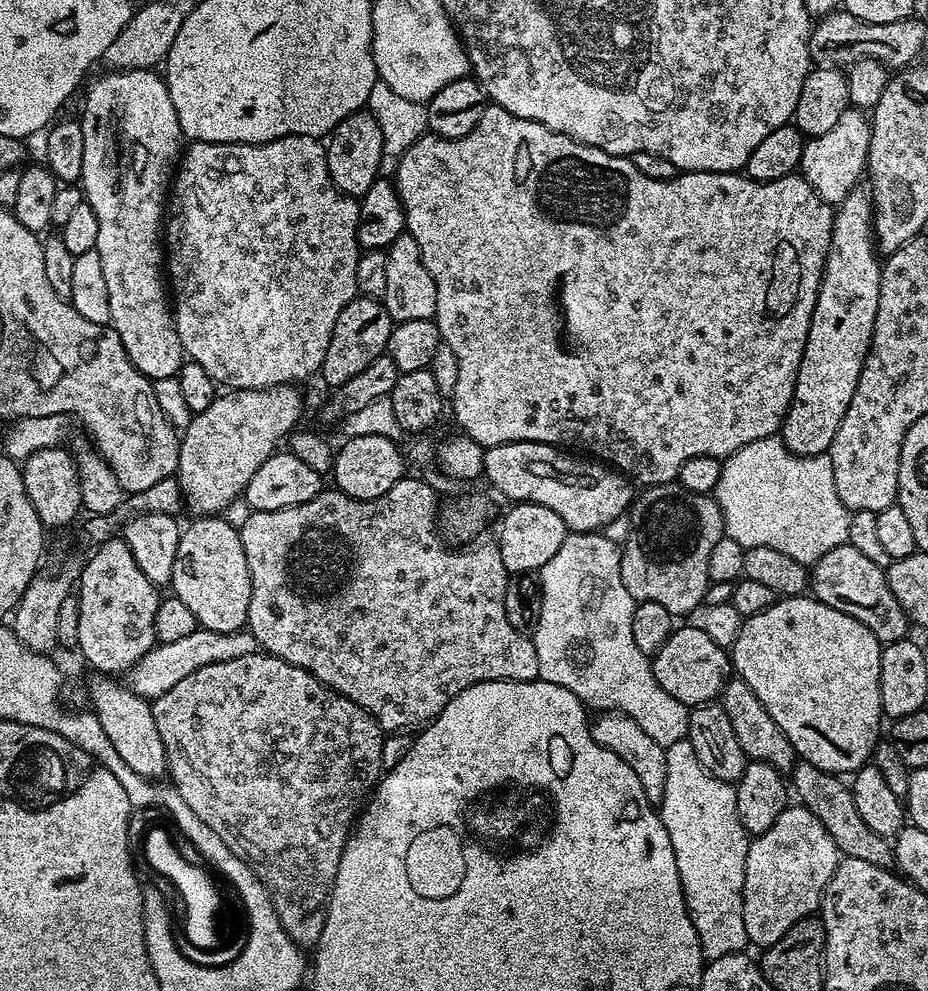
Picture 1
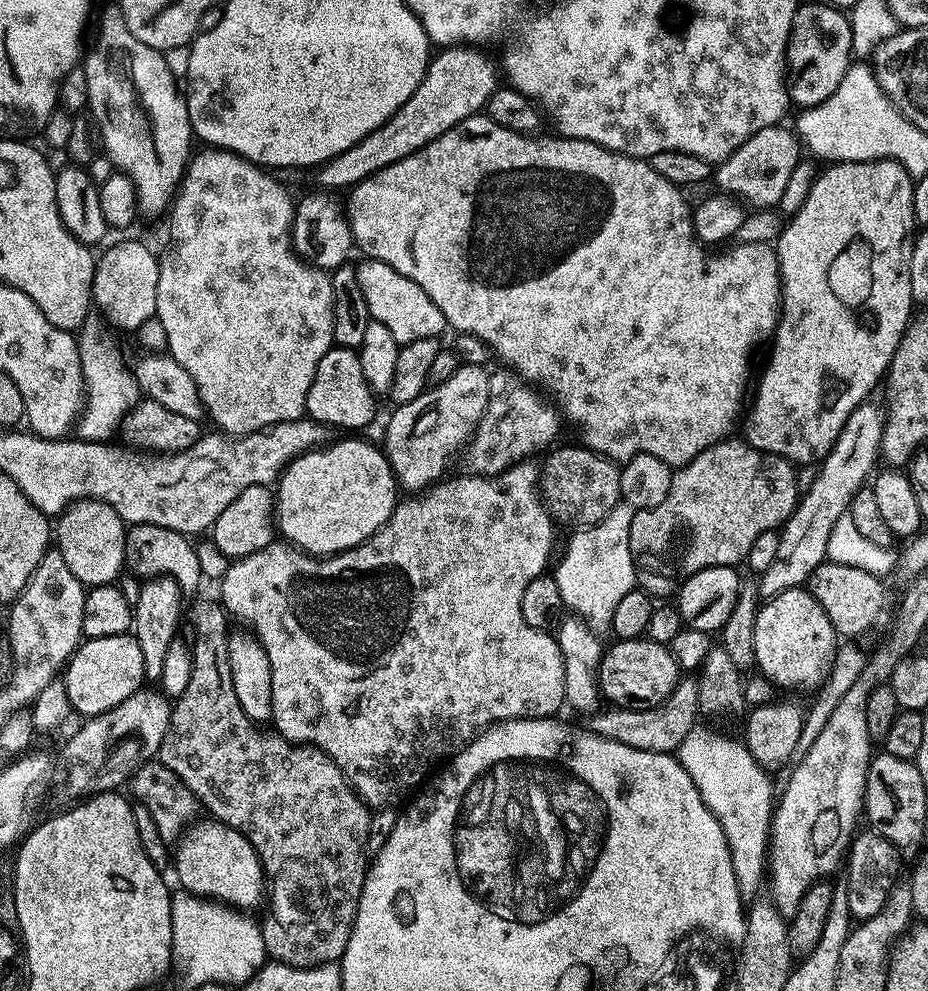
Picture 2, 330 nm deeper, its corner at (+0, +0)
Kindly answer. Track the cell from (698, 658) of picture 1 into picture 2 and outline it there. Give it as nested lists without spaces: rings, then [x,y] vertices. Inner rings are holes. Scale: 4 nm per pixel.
[[[647,638],[616,640],[603,649],[598,671],[600,695],[609,705],[618,708],[653,708],[675,690],[682,670],[672,657],[671,647]]]

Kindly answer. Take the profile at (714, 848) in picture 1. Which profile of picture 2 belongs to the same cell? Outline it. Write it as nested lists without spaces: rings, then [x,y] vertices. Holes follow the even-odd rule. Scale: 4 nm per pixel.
[[[698,726],[686,734],[678,749],[678,759],[694,786],[698,786],[706,806],[718,818],[730,846],[740,897],[751,902],[761,895],[760,886],[763,882],[765,885],[766,869],[770,864],[773,777],[752,757],[744,742],[712,736],[702,728]]]

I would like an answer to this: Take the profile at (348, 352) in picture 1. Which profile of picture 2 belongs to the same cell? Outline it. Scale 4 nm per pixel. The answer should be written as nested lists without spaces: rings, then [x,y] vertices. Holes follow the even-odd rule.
[[[334,346],[318,362],[318,370],[314,370],[314,382],[310,382],[310,394],[306,394],[304,411],[307,419],[316,420],[319,424],[332,428],[364,428],[376,416],[377,397],[372,387],[366,382],[366,374],[362,374],[360,354],[354,348]]]

